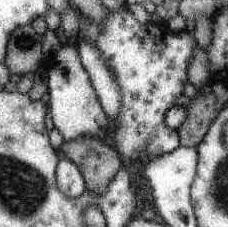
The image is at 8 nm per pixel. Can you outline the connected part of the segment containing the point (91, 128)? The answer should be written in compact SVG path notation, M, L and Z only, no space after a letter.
M66 43L62 48L44 60L47 72L47 87L49 93L48 108L55 128L65 141L71 141L84 135L104 138L107 132L114 131L113 120L100 108L93 88L88 80L87 72L81 65L77 48Z

